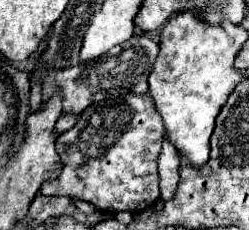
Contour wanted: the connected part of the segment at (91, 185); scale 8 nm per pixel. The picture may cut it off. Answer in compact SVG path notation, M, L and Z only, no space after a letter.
M127 94L123 98L115 98L111 104L107 104L103 110L91 106L83 110L77 118L77 124L63 132L57 142L57 154L61 158L61 172L57 180L45 182L41 188L43 196L69 196L79 198L89 204L93 204L101 212L143 212L147 208L153 208L153 204L159 200L159 174L157 174L157 156L163 142L163 120L159 118L159 112L155 110L155 104L151 104L149 94Z

